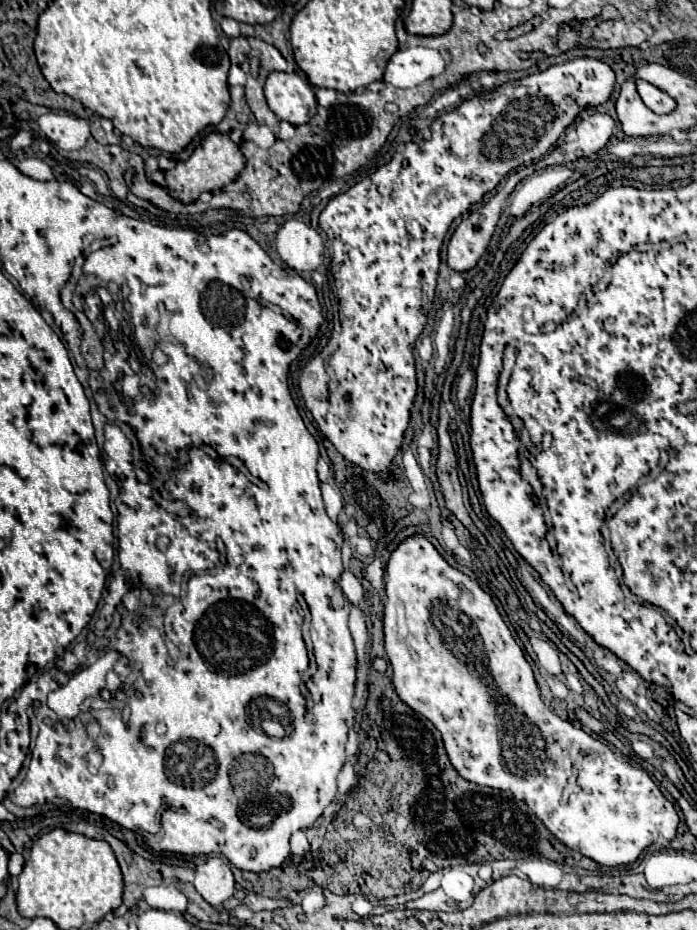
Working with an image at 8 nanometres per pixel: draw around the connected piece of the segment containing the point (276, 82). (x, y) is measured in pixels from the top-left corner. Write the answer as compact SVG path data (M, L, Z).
M271 73L263 87L271 111L291 125L307 123L317 109L313 87L297 73Z

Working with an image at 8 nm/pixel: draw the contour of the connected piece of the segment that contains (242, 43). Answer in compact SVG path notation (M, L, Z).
M235 37L235 39L231 39L231 45L229 45L227 53L231 63L241 65L247 59L249 51L251 51L251 47L249 47L247 39L245 37Z

